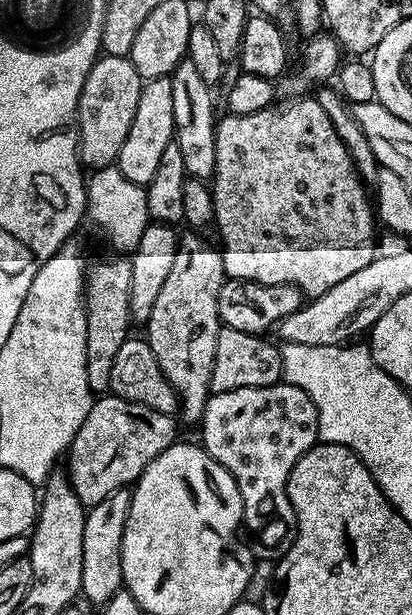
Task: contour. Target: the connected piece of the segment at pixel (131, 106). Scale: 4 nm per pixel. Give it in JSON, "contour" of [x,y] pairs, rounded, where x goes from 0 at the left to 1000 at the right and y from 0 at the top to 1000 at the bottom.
{"contour":[[[245,88],[199,138],[199,151],[184,179],[184,205],[194,215],[192,254],[206,273],[269,272],[306,236],[306,216],[325,203],[325,184],[335,184],[335,158],[345,130],[318,96],[299,89]]]}

